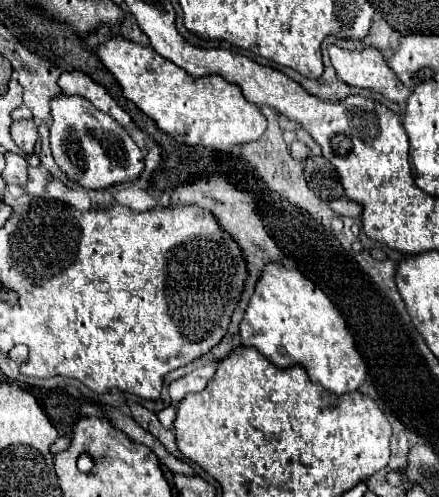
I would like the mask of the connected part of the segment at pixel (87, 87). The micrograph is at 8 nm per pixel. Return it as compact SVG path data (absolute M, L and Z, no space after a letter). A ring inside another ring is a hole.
M78 70L76 72L64 72L58 78L58 86L62 88L62 94L66 94L66 96L82 96L82 98L90 100L100 112L110 114L120 126L126 126L130 122L130 116L110 98L106 88L96 84L84 72L78 72Z

